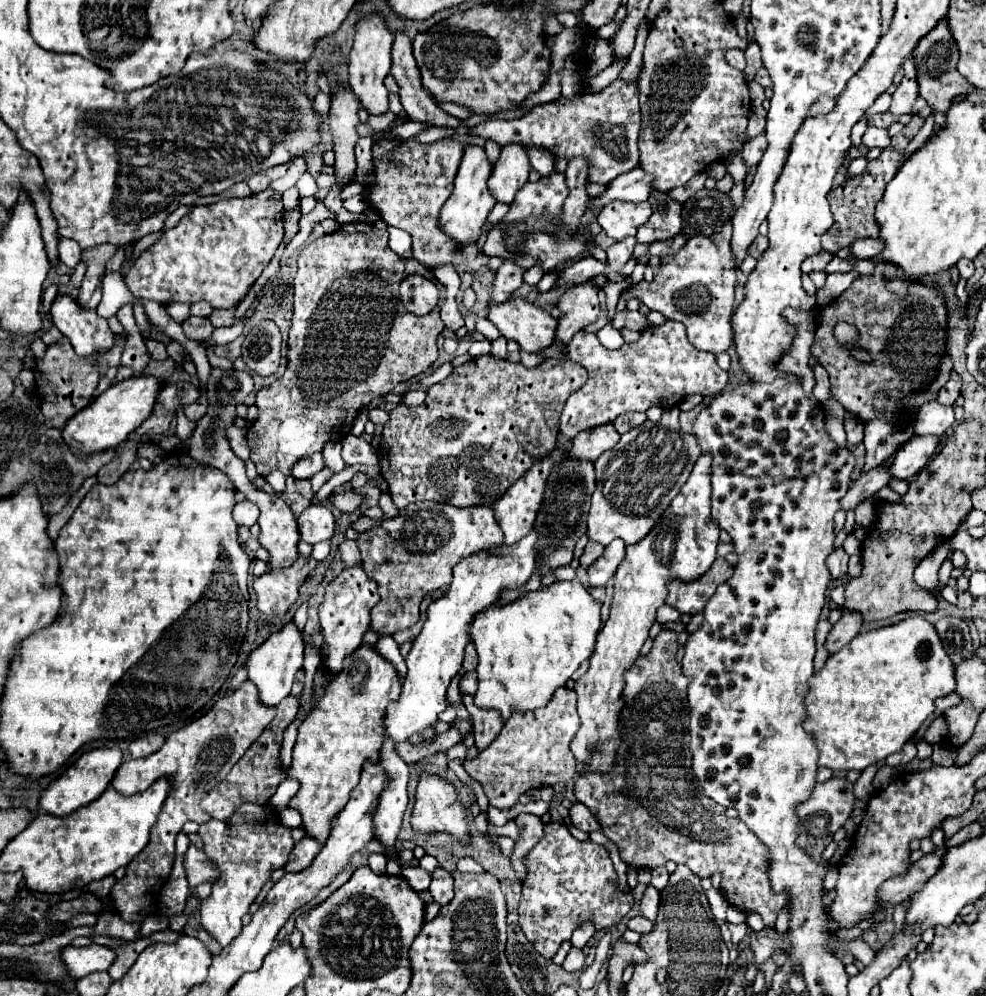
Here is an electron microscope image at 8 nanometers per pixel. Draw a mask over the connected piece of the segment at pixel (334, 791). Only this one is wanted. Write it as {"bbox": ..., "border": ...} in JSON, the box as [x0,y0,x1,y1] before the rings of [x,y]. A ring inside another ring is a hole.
{"bbox":[288,647,400,843],"border":[[[372,647],[356,649],[346,661],[342,673],[324,681],[316,673],[314,691],[318,705],[298,727],[298,739],[292,749],[292,763],[288,775],[300,783],[298,793],[288,807],[300,811],[302,829],[318,843],[326,843],[332,819],[344,809],[348,791],[352,791],[366,761],[376,761],[384,739],[384,715],[388,703],[400,695],[400,679],[392,663],[382,659]],[[320,689],[320,691],[316,691]]]}

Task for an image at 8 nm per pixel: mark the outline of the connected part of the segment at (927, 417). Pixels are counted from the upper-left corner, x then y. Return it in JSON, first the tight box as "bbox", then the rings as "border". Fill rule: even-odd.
{"bbox":[914,400,954,437],"border":[[[936,400],[924,403],[917,413],[914,432],[917,435],[936,435],[941,437],[954,423],[952,409],[944,407]]]}

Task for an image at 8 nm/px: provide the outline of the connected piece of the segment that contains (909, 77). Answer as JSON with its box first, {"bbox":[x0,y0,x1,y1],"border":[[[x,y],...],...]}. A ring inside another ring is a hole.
{"bbox":[890,57,918,117],"border":[[[908,57],[904,63],[904,79],[900,81],[900,85],[896,87],[894,95],[892,95],[892,105],[890,105],[890,113],[894,117],[900,117],[904,113],[910,113],[914,107],[914,101],[918,97],[918,83],[916,83],[916,65],[914,65],[914,57]]]}

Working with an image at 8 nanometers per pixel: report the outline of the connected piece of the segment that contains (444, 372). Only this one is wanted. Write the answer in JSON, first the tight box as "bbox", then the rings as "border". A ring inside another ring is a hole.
{"bbox":[408,362,455,391],"border":[[[446,362],[437,370],[435,370],[431,375],[425,377],[420,382],[409,386],[408,391],[414,390],[414,389],[428,390],[432,385],[448,377],[453,372],[454,368],[455,367],[450,362]]]}

